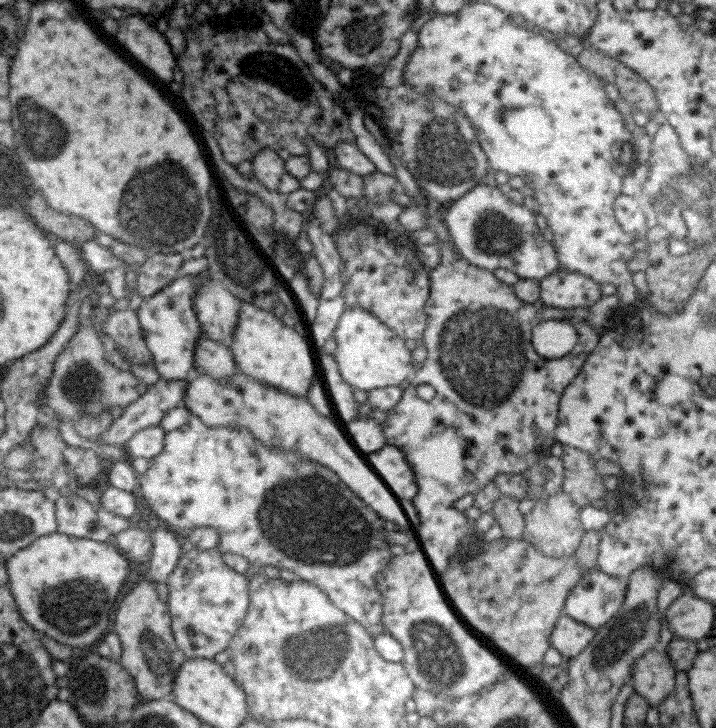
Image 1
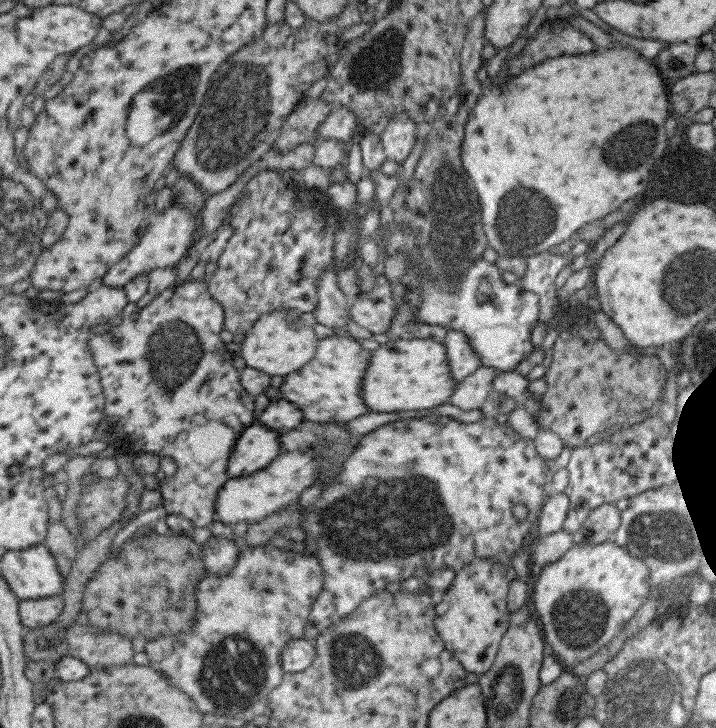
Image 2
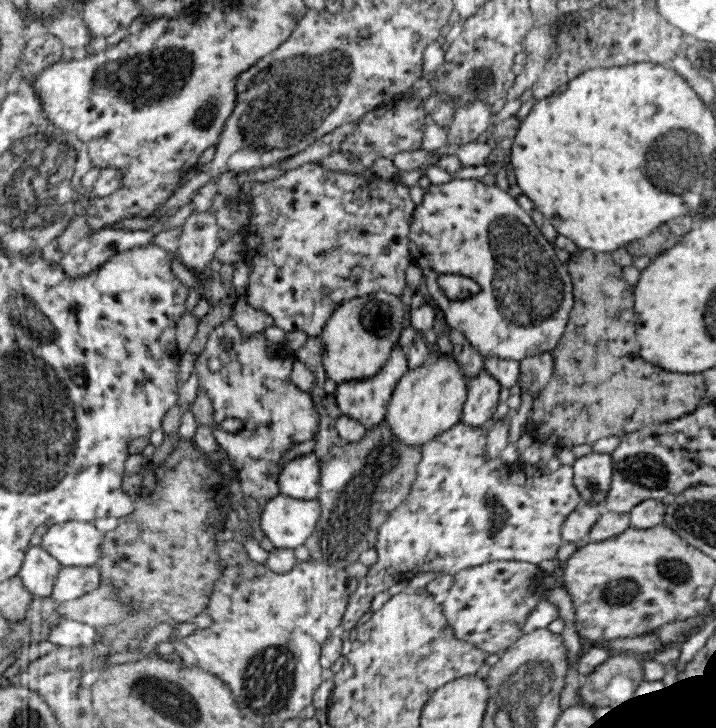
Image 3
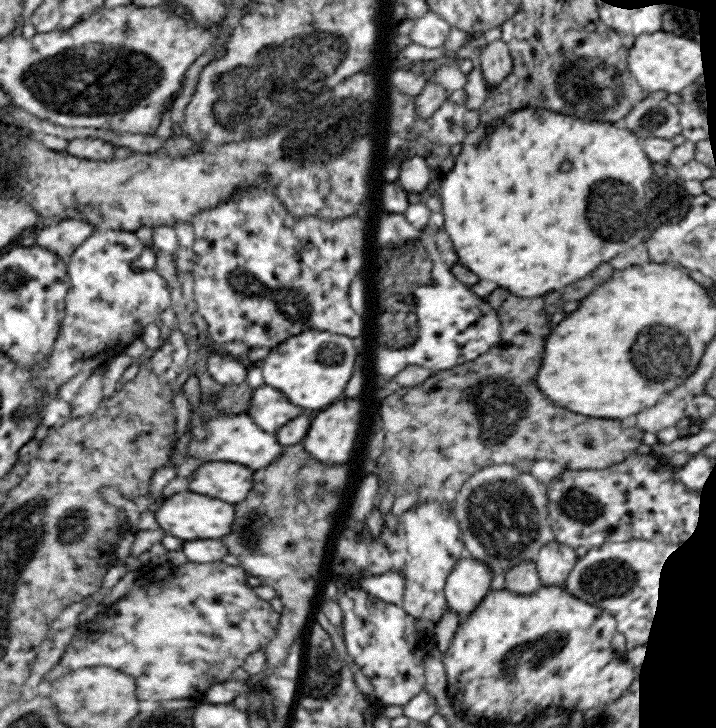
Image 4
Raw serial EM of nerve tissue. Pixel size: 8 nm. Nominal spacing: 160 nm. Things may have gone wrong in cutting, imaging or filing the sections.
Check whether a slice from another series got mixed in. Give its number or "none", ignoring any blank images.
none

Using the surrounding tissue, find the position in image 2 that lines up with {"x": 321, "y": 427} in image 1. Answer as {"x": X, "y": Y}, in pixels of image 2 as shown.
{"x": 370, "y": 427}

